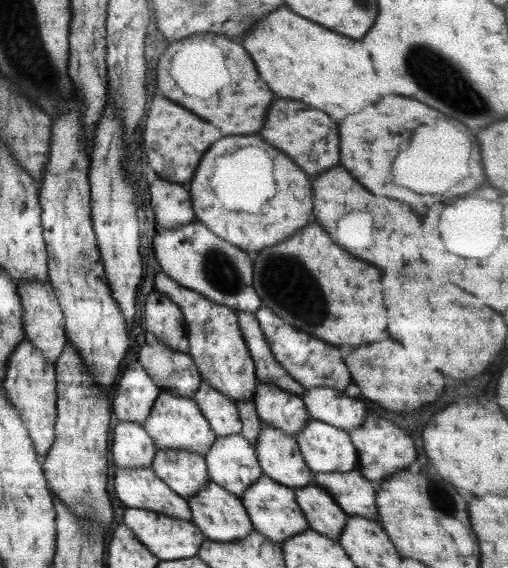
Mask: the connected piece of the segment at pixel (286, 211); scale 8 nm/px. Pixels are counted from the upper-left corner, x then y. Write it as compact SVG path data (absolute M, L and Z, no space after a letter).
M226 136L216 140L208 152L204 154L204 158L200 160L196 174L190 182L190 190L188 190L191 207L196 218L195 221L202 223L212 234L218 238L226 240L232 246L238 246L240 250L250 250L250 252L258 252L262 248L270 248L274 244L278 244L280 240L290 238L292 234L296 234L300 228L306 226L306 220L310 216L312 210L312 190L308 184L308 178L304 176L304 172L300 172L300 168L296 168L296 164L292 164L282 152L274 150L274 148L266 148L268 156L272 158L272 176L276 182L276 196L272 200L268 200L266 204L262 204L260 214L252 216L252 214L244 214L244 212L228 212L222 208L222 204L214 198L214 192L208 186L208 178L212 176L212 168L214 168L214 156L222 156L224 152L236 152L242 146L258 146L260 148L260 138L258 136Z

